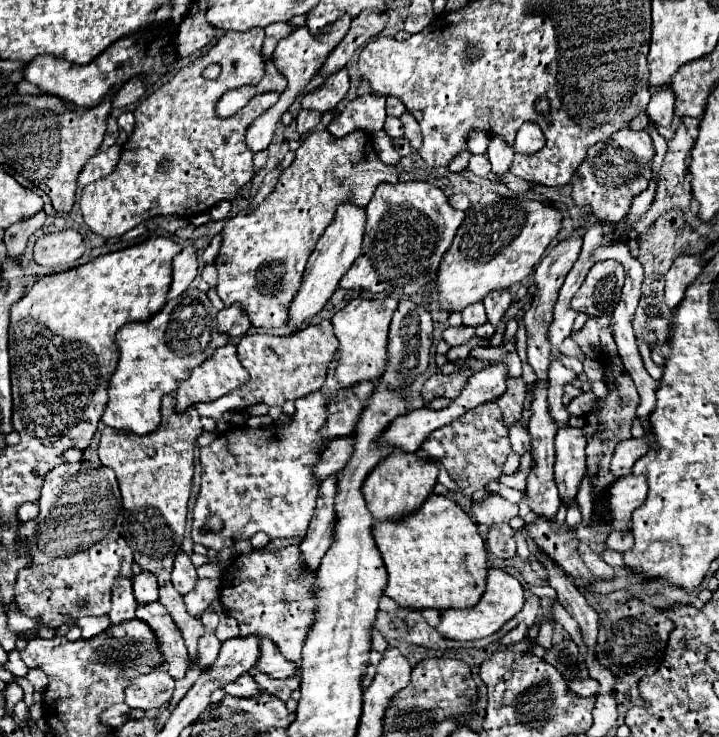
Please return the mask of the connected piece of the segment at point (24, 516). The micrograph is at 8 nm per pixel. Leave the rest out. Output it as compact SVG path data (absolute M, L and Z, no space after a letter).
M22 504L20 508L18 508L18 518L20 518L20 522L26 522L26 520L36 520L36 516L38 516L38 504Z

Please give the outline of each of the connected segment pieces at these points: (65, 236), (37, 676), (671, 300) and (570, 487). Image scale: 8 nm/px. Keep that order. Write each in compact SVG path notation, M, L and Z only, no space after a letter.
M72 228L44 234L34 244L34 260L54 270L72 266L82 254L84 254L84 240Z
M30 670L26 674L26 680L34 686L34 690L44 690L46 684L48 684L48 678L46 678L46 674L42 670Z
M678 256L666 274L666 304L676 308L690 286L690 282L702 272L702 262L696 256Z
M584 416L578 418L582 426L562 426L556 434L556 464L554 464L554 478L564 500L576 496L580 480L586 472L586 436Z

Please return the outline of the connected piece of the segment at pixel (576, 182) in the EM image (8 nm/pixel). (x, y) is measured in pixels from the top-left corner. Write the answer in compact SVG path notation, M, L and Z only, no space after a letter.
M628 126L614 132L610 138L596 142L590 146L586 160L578 166L578 170L572 176L572 198L578 208L590 210L592 216L598 222L618 224L626 210L630 208L630 202L636 194L640 194L646 188L646 182L650 180L650 136L642 132L634 132Z

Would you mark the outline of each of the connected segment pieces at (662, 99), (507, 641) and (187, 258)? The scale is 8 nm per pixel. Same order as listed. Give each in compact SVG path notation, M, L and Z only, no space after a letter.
M658 90L652 94L650 104L646 108L646 114L650 116L650 120L654 120L656 124L668 128L672 126L674 120L674 94L672 90Z
M520 624L520 626L516 626L514 630L510 630L502 640L500 640L500 644L502 646L512 646L512 644L516 644L516 642L520 642L524 636L526 636L526 626L524 624Z
M186 246L174 260L172 260L172 284L168 290L168 300L178 298L190 282L196 278L198 262L196 262L196 248Z

